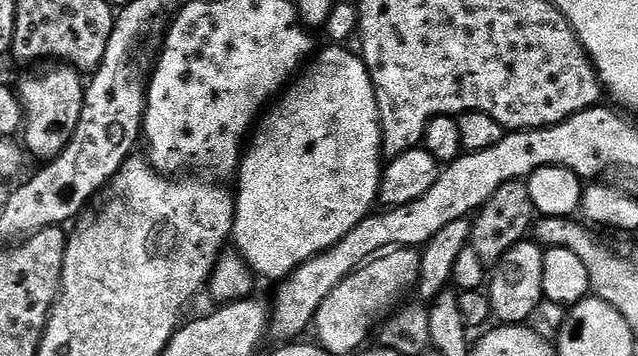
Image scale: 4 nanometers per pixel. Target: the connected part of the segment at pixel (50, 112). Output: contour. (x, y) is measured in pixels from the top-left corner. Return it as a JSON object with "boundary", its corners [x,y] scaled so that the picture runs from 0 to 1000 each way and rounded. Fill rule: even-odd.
{"boundary":[[[82,180],[64,208],[50,208],[38,219],[28,239],[31,301],[38,309],[34,346],[34,410],[45,435],[63,449],[89,444],[103,416],[103,404],[116,382],[116,360],[122,348],[122,326],[129,326],[132,289],[133,222],[121,199],[99,183]]]}

